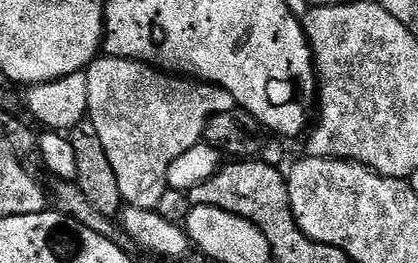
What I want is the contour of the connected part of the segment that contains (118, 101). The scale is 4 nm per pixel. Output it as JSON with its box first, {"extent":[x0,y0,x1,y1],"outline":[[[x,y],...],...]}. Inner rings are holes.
{"extent":[85,55,236,210],"outline":[[[100,55],[87,66],[85,72],[89,89],[87,117],[93,127],[97,127],[97,136],[101,138],[101,147],[105,147],[105,155],[109,155],[109,163],[117,175],[117,187],[124,202],[133,209],[155,210],[157,203],[161,203],[161,195],[165,195],[169,188],[167,176],[169,167],[173,167],[173,159],[177,159],[177,155],[185,155],[189,147],[203,141],[207,121],[213,119],[213,115],[230,113],[236,108],[233,95],[229,95],[229,91],[220,85],[172,75],[141,61]]]}

